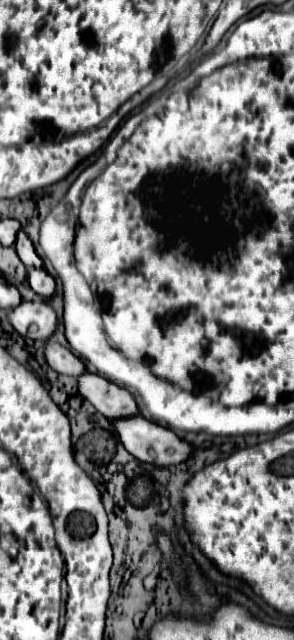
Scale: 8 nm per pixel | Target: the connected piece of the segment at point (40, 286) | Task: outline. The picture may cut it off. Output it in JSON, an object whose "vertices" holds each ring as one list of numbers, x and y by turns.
{"vertices":[[29,269,29,285,37,295,45,299,55,293,55,279,45,269]]}

